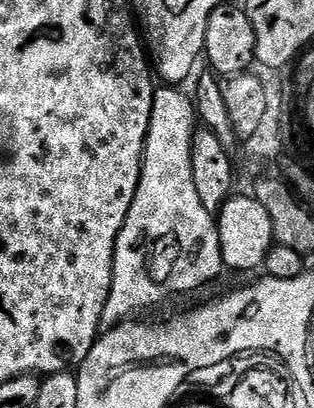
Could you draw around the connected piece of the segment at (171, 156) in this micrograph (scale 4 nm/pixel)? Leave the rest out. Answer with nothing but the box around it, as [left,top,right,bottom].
[101,86,222,326]

